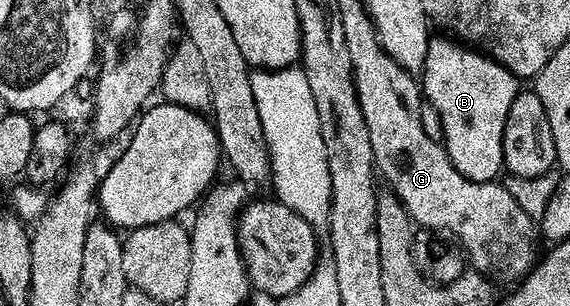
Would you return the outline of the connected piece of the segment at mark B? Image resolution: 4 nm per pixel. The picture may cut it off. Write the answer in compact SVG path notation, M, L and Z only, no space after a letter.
M437 35L429 42L427 59L423 70L423 97L442 117L445 132L444 146L449 153L455 171L475 184L493 183L505 169L503 155L503 131L507 131L507 115L511 115L511 103L515 103L519 92L519 78L507 67L503 67L492 56L474 51L445 35Z

